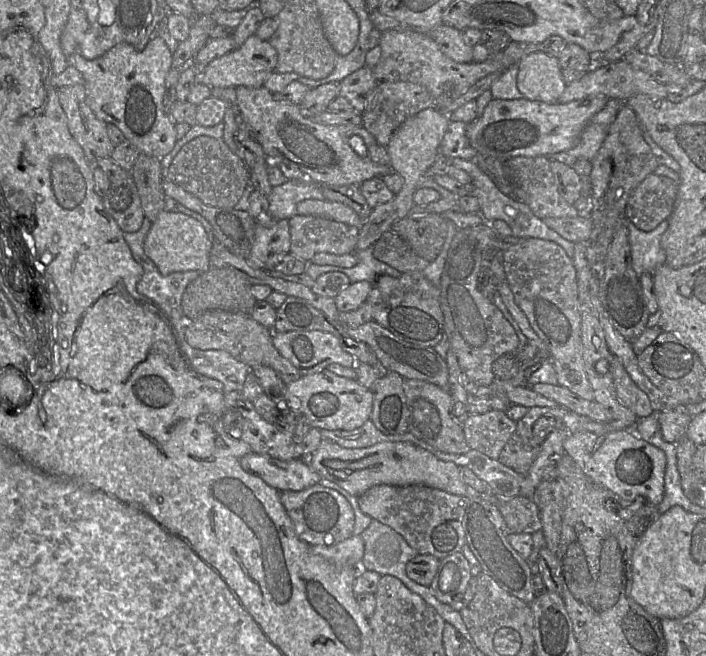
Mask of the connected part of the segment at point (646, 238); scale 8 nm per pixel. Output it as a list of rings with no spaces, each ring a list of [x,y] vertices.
[[[669,219],[651,232],[640,230],[631,221],[627,223],[633,268],[638,275],[655,272],[658,267],[666,263],[661,238],[668,228],[668,223]]]

